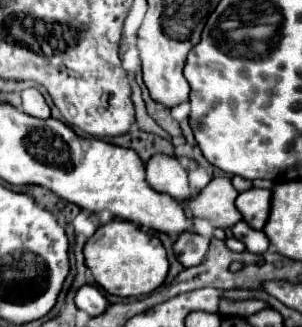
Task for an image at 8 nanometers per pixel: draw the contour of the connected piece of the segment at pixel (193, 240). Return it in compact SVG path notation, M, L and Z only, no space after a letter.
M182 233L174 243L174 255L184 267L194 267L204 261L208 251L210 237L202 237L198 233Z

